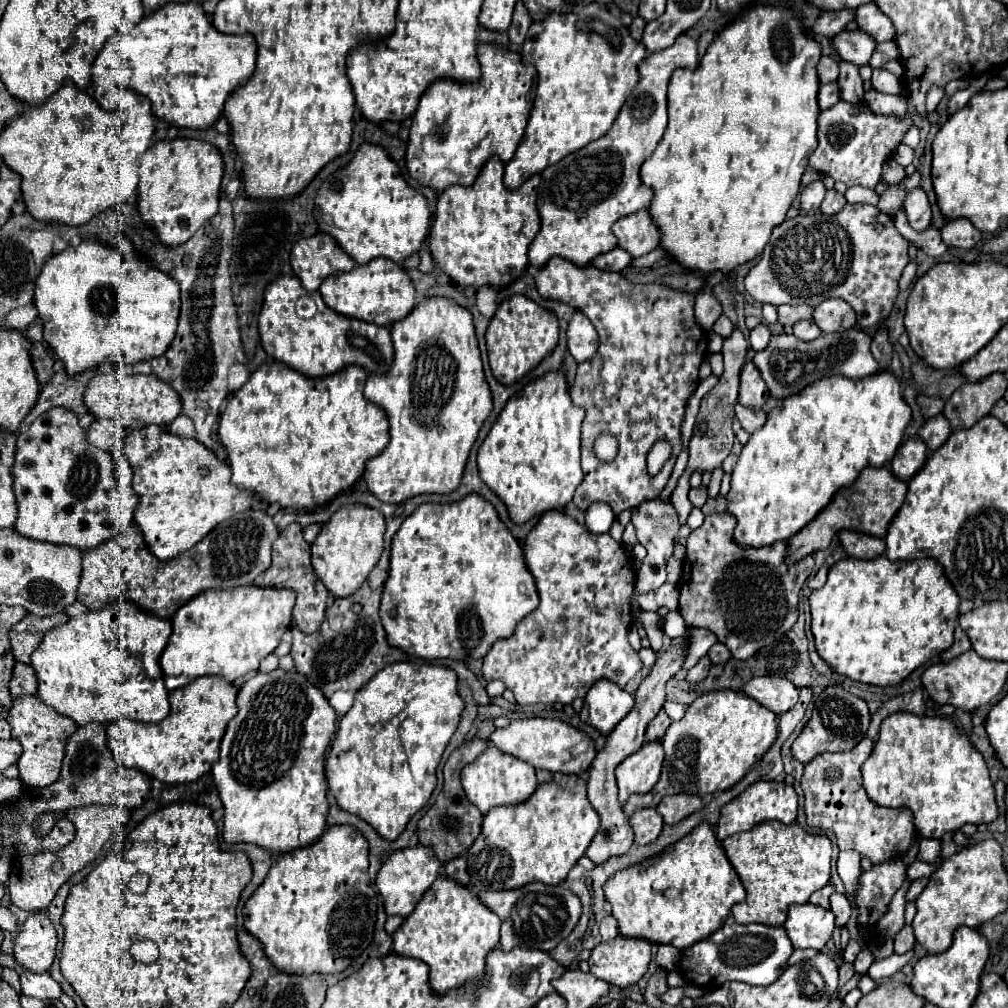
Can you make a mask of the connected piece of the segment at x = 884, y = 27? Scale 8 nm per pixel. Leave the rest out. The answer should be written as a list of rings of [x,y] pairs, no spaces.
[[[875,2],[865,4],[857,10],[857,24],[861,30],[871,34],[877,42],[893,40],[895,26],[893,26],[893,22],[889,22],[889,16],[885,16],[885,14],[881,14],[881,10],[877,10]]]

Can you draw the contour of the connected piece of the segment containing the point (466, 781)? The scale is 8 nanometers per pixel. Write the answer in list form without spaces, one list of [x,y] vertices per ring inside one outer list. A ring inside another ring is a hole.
[[[487,748],[477,756],[475,762],[471,762],[463,772],[461,772],[461,782],[465,788],[467,798],[483,812],[487,814],[489,808],[493,806],[509,806],[509,804],[519,804],[525,802],[537,788],[537,778],[535,778],[535,768],[529,766],[523,760],[511,758],[511,754],[501,754],[497,748]]]

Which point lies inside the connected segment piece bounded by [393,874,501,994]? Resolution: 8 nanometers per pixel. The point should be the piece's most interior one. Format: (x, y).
(450, 931)

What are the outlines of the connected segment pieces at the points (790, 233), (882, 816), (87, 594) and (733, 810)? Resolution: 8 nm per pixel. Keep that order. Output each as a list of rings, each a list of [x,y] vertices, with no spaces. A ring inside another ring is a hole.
[[[847,204],[833,216],[825,216],[821,212],[805,216],[799,214],[793,220],[785,220],[783,224],[773,228],[761,260],[745,276],[745,288],[755,300],[775,306],[817,306],[827,298],[841,298],[849,302],[857,312],[859,326],[873,328],[881,324],[893,310],[895,298],[899,294],[899,278],[909,262],[907,248],[909,242],[897,232],[893,216],[887,216],[869,204]]]
[[[863,738],[863,742],[857,744],[849,752],[819,754],[805,766],[805,772],[801,778],[801,788],[805,792],[805,814],[807,814],[809,826],[833,830],[839,850],[855,850],[861,854],[861,858],[869,858],[873,864],[881,864],[881,862],[889,862],[893,858],[901,858],[901,854],[905,854],[905,850],[909,850],[917,844],[919,834],[917,834],[917,828],[913,826],[913,816],[909,814],[909,810],[893,810],[893,808],[877,806],[869,800],[865,788],[861,786],[861,766],[869,758],[871,750],[873,750],[873,740]]]
[[[249,510],[221,522],[201,542],[197,542],[189,554],[159,562],[145,546],[143,534],[133,522],[127,530],[83,554],[83,574],[77,588],[77,600],[89,610],[99,610],[113,598],[133,600],[139,608],[171,620],[179,606],[203,590],[253,584],[255,578],[271,566],[271,546],[277,536],[279,530],[267,512]]]
[[[759,780],[721,808],[721,818],[717,824],[717,838],[725,840],[731,834],[751,830],[755,824],[765,822],[765,820],[779,820],[783,824],[793,824],[795,818],[797,818],[797,794],[795,794],[795,790],[785,782]]]

